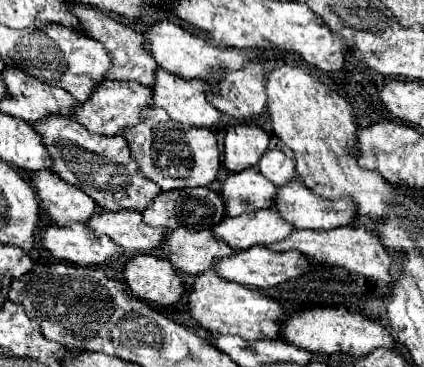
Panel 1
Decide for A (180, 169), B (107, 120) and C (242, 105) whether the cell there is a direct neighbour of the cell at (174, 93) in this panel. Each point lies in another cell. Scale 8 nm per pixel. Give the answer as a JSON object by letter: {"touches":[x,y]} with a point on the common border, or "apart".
{"A":{"touches":[180,123]},"B":{"touches":[152,96]},"C":{"touches":[212,103]}}

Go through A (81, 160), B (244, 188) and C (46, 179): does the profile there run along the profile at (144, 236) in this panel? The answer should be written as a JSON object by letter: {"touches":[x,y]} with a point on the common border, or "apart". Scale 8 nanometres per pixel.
{"A":{"touches":[122,210]},"B":"apart","C":{"touches":[94,217]}}

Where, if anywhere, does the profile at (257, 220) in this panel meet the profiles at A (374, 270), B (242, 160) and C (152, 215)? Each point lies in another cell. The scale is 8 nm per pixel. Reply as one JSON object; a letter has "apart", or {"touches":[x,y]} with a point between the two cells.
{"A":{"touches":[283,239]},"B":"apart","C":{"touches":[219,222]}}

